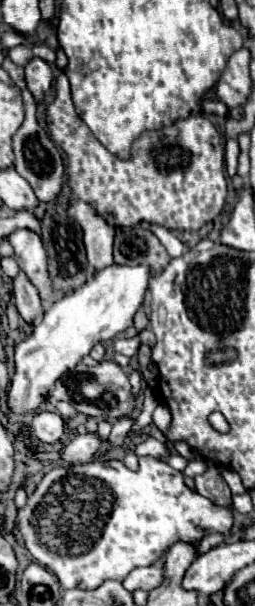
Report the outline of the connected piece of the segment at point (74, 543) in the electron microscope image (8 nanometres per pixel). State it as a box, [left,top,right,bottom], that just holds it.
[16,456,232,590]

